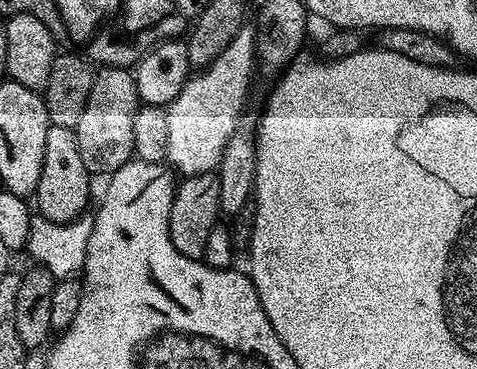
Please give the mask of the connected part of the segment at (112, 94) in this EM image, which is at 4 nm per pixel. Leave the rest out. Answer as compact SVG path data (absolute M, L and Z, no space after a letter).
M108 66L95 73L92 92L84 108L84 116L80 116L80 124L76 128L80 144L80 160L84 160L84 168L90 175L112 175L124 163L134 158L132 116L137 112L139 105L140 99L136 92L134 76L129 69Z

